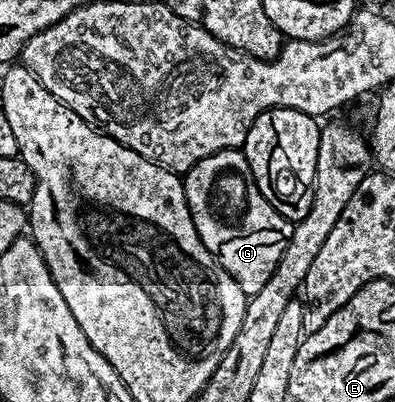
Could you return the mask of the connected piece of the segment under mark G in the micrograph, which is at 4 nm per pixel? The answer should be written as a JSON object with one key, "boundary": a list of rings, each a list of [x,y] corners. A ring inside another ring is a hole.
{"boundary":[[[227,149],[226,151],[218,151],[214,155],[210,155],[206,159],[202,159],[193,169],[188,170],[182,177],[184,183],[184,194],[188,200],[190,207],[190,215],[194,219],[194,227],[198,231],[198,235],[202,239],[202,243],[206,247],[206,251],[210,251],[216,256],[216,262],[227,271],[238,283],[238,287],[242,287],[242,291],[246,294],[254,294],[262,291],[262,287],[266,287],[266,281],[270,279],[270,275],[274,275],[274,269],[278,267],[278,263],[282,259],[282,253],[286,251],[286,247],[292,238],[293,222],[287,221],[285,217],[273,207],[267,199],[262,195],[262,191],[258,191],[254,175],[250,171],[250,163],[245,159],[243,152],[240,149]]]}

